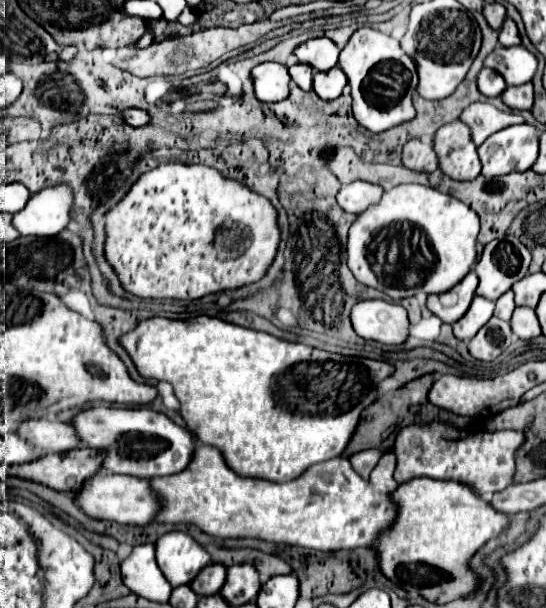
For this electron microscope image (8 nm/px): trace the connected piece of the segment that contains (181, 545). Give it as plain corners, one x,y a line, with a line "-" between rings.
172,531
156,541
156,561
172,587
188,585
200,569
210,563
210,555
190,535

